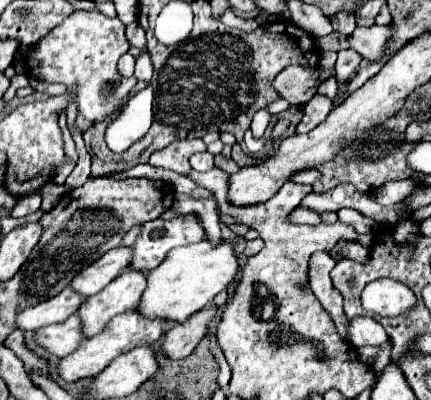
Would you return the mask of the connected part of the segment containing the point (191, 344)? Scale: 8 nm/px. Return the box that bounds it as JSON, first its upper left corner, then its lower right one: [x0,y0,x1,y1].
[161,305,215,359]

